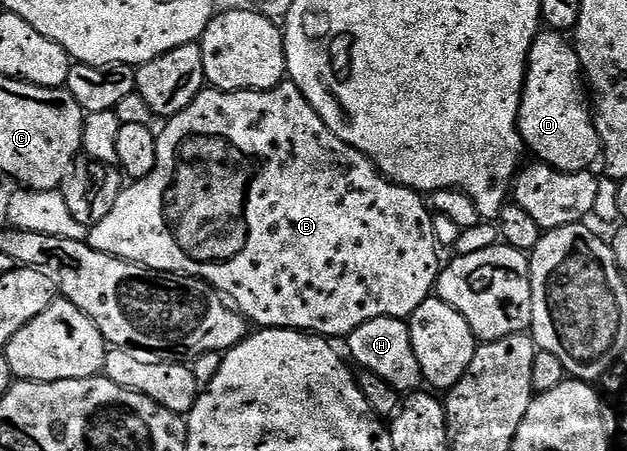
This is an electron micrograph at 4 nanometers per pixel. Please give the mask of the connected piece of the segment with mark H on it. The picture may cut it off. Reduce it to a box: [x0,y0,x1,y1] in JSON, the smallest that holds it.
[344,317,423,395]

